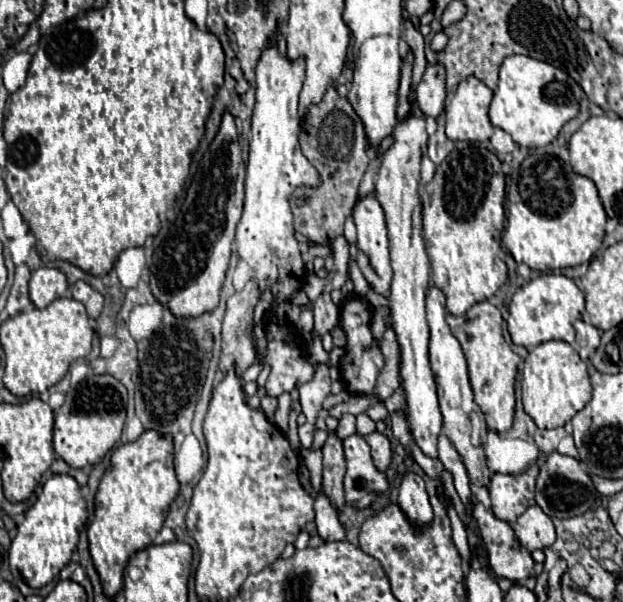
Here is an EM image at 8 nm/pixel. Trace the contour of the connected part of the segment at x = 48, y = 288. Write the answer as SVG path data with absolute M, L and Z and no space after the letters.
M40 267L30 279L30 299L36 307L46 307L52 299L68 295L68 279L60 269Z

